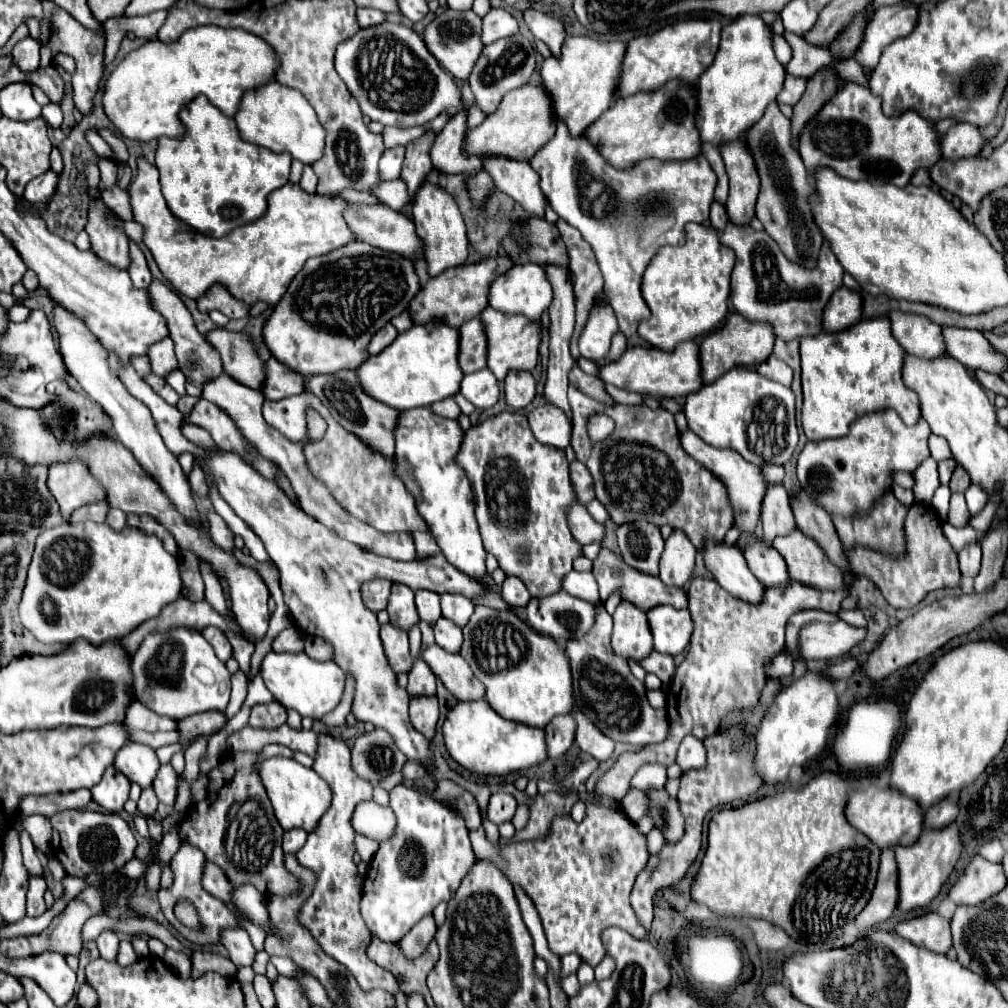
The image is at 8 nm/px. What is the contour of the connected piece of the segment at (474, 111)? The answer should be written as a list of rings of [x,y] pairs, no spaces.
[[[471,106],[468,109],[468,121],[466,125],[466,133],[464,133],[464,139],[466,139],[466,135],[470,133],[470,129],[474,129],[474,127],[478,126],[485,119],[484,113],[480,111],[480,109],[476,106]]]

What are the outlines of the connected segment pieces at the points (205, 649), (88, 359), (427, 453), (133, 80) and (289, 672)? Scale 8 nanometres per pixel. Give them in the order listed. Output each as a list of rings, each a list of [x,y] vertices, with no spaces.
[[[176,627],[166,633],[146,635],[132,657],[132,673],[134,673],[134,693],[138,701],[144,703],[154,713],[166,715],[176,721],[194,713],[202,713],[202,711],[224,711],[230,699],[230,671],[214,655],[210,643],[196,629]]]
[[[54,303],[52,325],[58,333],[58,345],[60,345],[60,353],[62,353],[68,373],[78,381],[78,385],[86,391],[86,395],[90,399],[94,399],[100,407],[104,407],[104,411],[108,411],[108,415],[112,415],[112,423],[114,423],[112,437],[134,453],[136,461],[144,467],[144,471],[148,471],[148,475],[152,475],[160,483],[162,491],[166,491],[166,495],[170,495],[170,499],[186,515],[186,519],[190,523],[200,525],[200,517],[198,517],[196,505],[190,495],[190,483],[188,483],[176,455],[172,455],[168,451],[168,447],[164,447],[164,441],[160,439],[160,433],[154,425],[154,419],[152,419],[148,407],[144,403],[140,403],[136,397],[132,397],[126,391],[126,387],[120,383],[120,379],[110,371],[108,353],[104,351],[102,343],[90,333],[90,329],[86,327],[86,323],[80,317],[72,315],[58,303]]]
[[[430,409],[404,411],[394,427],[394,441],[396,441],[394,455],[410,467],[412,477],[422,491],[418,513],[426,521],[440,551],[456,569],[476,579],[486,573],[486,565],[484,565],[486,551],[474,517],[470,481],[464,469],[456,465],[456,455],[460,451],[462,437],[464,437],[464,429],[456,419],[440,417]]]
[[[204,25],[186,31],[176,43],[144,43],[136,51],[128,53],[126,59],[116,65],[116,69],[110,73],[110,77],[104,83],[104,95],[102,95],[102,107],[110,123],[132,141],[152,141],[160,137],[180,137],[184,135],[184,127],[178,119],[178,113],[184,105],[188,105],[196,95],[206,95],[208,101],[218,107],[224,115],[234,117],[240,105],[240,97],[256,89],[258,85],[264,85],[272,81],[272,75],[276,71],[276,53],[256,35],[244,31],[244,29],[224,29],[216,25]]]
[[[270,651],[260,665],[260,675],[268,687],[268,691],[280,701],[286,709],[296,709],[302,717],[322,719],[330,713],[344,693],[346,675],[340,671],[336,663],[330,661],[314,661],[304,651],[300,653],[274,653]]]

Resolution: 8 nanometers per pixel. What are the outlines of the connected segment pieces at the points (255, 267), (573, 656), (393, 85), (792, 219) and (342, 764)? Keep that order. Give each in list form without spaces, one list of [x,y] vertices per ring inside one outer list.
[[[144,155],[136,159],[136,165],[138,175],[130,181],[126,191],[134,221],[144,229],[142,243],[150,249],[158,269],[172,287],[190,299],[202,297],[212,285],[220,283],[234,299],[246,305],[254,305],[258,301],[276,305],[310,257],[326,255],[328,251],[354,241],[354,235],[342,217],[346,201],[316,193],[310,195],[300,185],[292,183],[286,183],[282,189],[268,195],[268,209],[260,219],[236,227],[220,239],[200,235],[170,215],[160,191],[156,165],[148,163]]]
[[[604,607],[596,609],[592,629],[576,639],[568,639],[566,655],[572,667],[574,699],[580,711],[612,741],[644,747],[650,743],[662,743],[668,737],[668,713],[666,709],[650,707],[644,685],[630,673],[630,667],[618,655],[612,655],[610,647],[612,617]]]
[[[384,21],[380,25],[360,29],[354,37],[340,43],[336,49],[336,71],[352,97],[358,101],[362,113],[386,127],[416,127],[436,119],[440,113],[454,117],[458,111],[466,109],[456,81],[436,63],[436,59],[424,47],[422,37],[402,23]]]
[[[776,101],[770,103],[764,117],[744,133],[744,139],[756,159],[762,179],[760,195],[756,201],[756,217],[762,221],[764,231],[780,245],[782,253],[792,263],[798,263],[806,269],[816,269],[818,253],[824,239],[812,219],[806,199],[808,193],[812,193],[812,185],[798,151],[794,151],[792,147],[790,121],[780,113]]]
[[[328,735],[318,737],[318,755],[314,759],[314,771],[330,785],[332,789],[332,805],[324,819],[320,819],[320,827],[308,835],[306,845],[296,853],[296,859],[302,867],[312,869],[318,877],[316,887],[308,901],[298,909],[296,919],[302,927],[306,927],[316,943],[322,947],[326,955],[342,963],[358,981],[358,985],[364,991],[372,989],[384,989],[392,995],[396,995],[398,983],[394,975],[380,965],[376,965],[372,959],[366,955],[366,947],[370,943],[370,931],[360,915],[360,883],[358,883],[358,871],[352,861],[352,855],[356,853],[354,847],[354,827],[352,827],[352,815],[354,809],[360,801],[370,801],[372,799],[372,785],[364,779],[360,779],[352,765],[350,765],[350,749],[346,747],[344,741],[332,739]]]

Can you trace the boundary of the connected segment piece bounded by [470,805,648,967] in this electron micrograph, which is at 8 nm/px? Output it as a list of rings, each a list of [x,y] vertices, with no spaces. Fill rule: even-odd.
[[[588,805],[588,817],[582,823],[556,817],[548,837],[506,845],[500,851],[486,839],[482,827],[470,831],[470,843],[476,859],[492,859],[514,885],[522,885],[532,897],[554,955],[576,953],[596,967],[606,957],[606,947],[600,941],[604,929],[620,927],[638,939],[646,937],[646,929],[630,905],[636,875],[648,863],[646,837],[638,833],[624,811]]]

